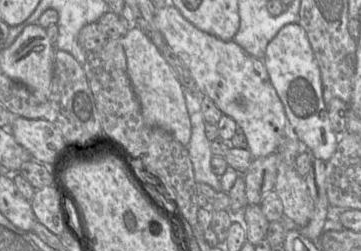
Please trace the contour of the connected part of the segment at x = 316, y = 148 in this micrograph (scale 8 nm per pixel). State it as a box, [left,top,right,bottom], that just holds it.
[263,23,338,162]

